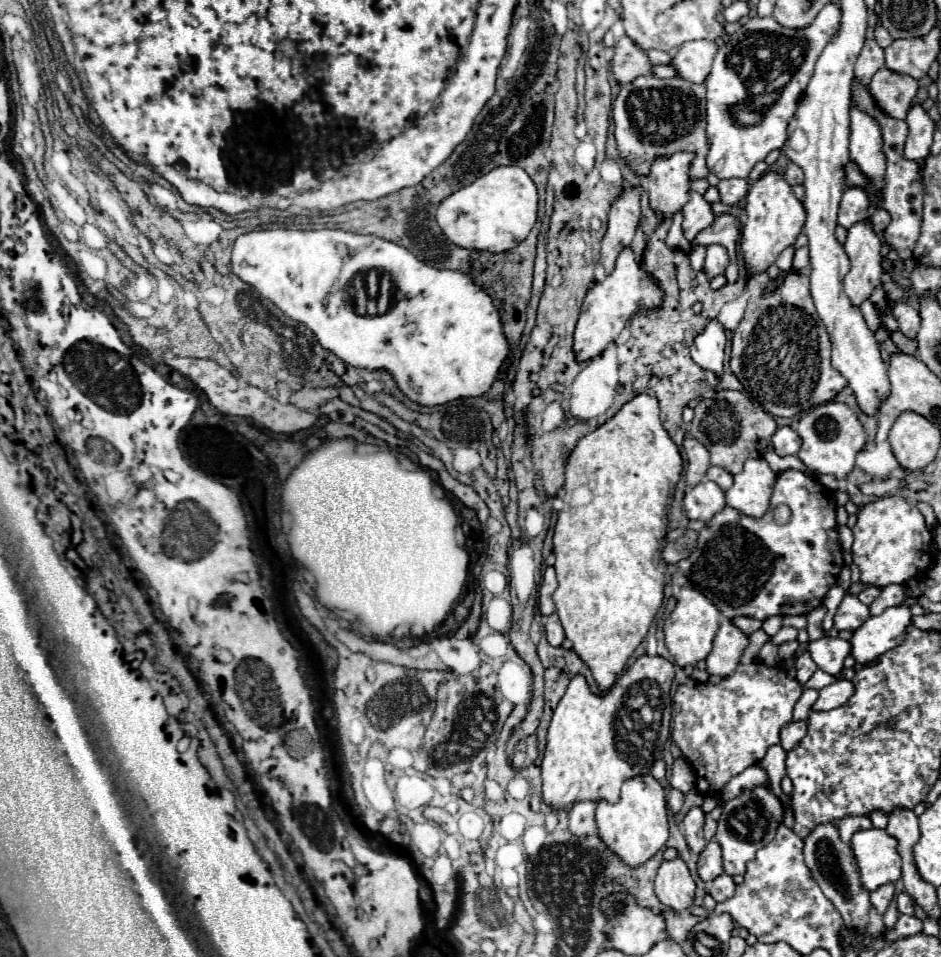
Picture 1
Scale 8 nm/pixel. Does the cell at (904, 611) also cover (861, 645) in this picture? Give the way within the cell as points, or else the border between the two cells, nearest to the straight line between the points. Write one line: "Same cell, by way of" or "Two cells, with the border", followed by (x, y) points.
Same cell, by way of (875, 638), (862, 642)

